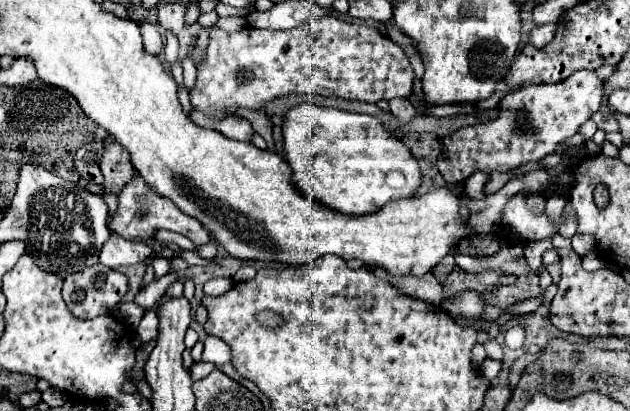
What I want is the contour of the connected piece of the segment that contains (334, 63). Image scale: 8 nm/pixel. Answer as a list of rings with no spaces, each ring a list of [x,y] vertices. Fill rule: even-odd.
[[[326,16],[318,22],[302,22],[290,30],[256,30],[252,26],[240,32],[210,30],[206,62],[198,68],[198,80],[190,94],[192,104],[210,118],[228,116],[228,106],[244,106],[260,110],[266,102],[288,94],[320,94],[346,100],[376,104],[380,100],[410,98],[414,86],[414,70],[404,50],[390,38],[384,38],[376,28],[360,22],[348,22],[338,16]]]

